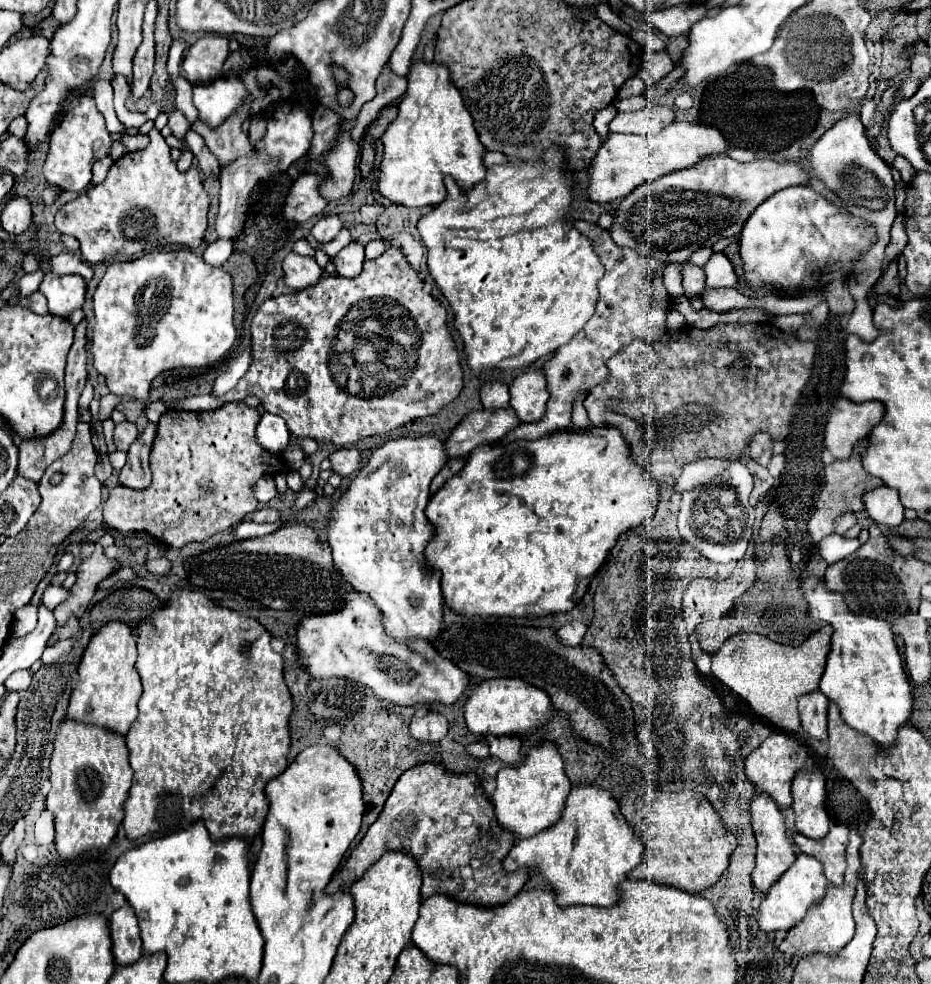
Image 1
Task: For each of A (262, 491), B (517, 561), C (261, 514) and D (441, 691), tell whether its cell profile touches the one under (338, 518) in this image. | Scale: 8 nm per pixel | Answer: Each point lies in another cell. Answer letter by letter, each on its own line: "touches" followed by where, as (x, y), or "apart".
A: apart
B: touches (426, 546)
C: apart
D: touches (382, 623)

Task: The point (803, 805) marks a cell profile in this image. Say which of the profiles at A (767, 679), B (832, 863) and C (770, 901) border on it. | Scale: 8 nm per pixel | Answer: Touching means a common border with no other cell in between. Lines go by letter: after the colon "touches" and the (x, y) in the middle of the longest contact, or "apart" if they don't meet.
A: apart
B: touches (815, 838)
C: apart

